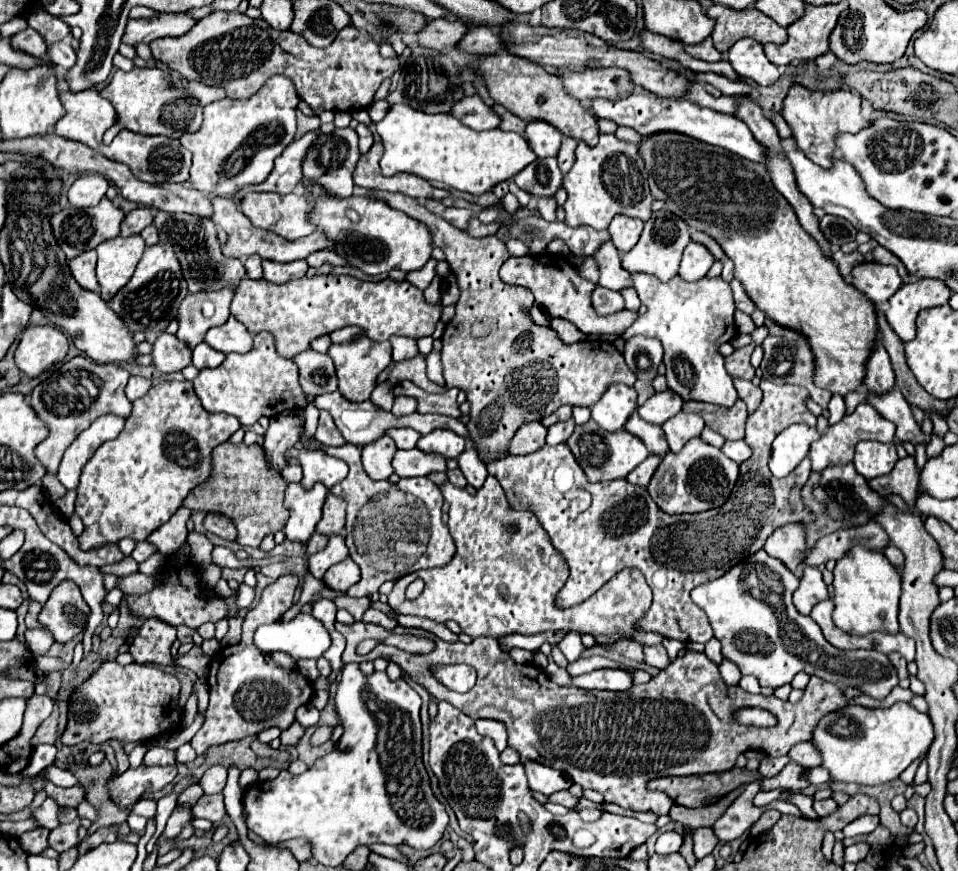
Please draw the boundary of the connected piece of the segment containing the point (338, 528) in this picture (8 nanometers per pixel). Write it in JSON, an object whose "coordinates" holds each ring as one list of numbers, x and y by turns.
{"coordinates":[[331,492,325,498,323,506,323,518,317,524,317,532,331,536,331,534,343,534,345,530,345,500,339,496,333,496]]}

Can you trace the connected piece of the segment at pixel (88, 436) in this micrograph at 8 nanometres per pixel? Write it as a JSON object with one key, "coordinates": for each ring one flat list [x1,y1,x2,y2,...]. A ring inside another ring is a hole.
{"coordinates":[[105,414,97,418,87,430,83,430,67,448,59,464,59,472,57,472,59,482,69,490,77,488,81,470,87,464,87,460,105,440,113,440,115,436,119,436,119,432,123,430,123,424,125,424,125,418,115,414]]}

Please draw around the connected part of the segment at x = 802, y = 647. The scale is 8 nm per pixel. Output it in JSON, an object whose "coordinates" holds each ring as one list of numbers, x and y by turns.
{"coordinates":[[765,550,753,554,747,558,747,564,741,562,737,566,733,566,729,572,725,572,725,576,709,582,709,584,701,584,690,593,693,602,705,610,715,638,721,642,723,646,723,658,733,662,741,674,751,674,759,680,759,684,763,688,779,688,783,684,789,684,791,678,805,670,811,676,821,676,823,680,829,682,837,682,843,688,857,688,865,694,869,694,871,698,883,700,897,684,897,672,891,666,889,658,877,650,853,650,853,652,841,652,839,648,833,648,825,636,821,636,821,628,817,628,817,622,809,616,801,616,791,602,793,592,797,590,799,580,795,578,793,572,789,572,785,566,781,566,779,560,773,560]]}

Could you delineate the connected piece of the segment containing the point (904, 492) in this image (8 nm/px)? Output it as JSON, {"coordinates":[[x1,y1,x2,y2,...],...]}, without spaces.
{"coordinates":[[911,456,899,460,889,474,869,480,869,486,883,498,895,494,901,496,907,506,915,506,913,502,917,500,919,490,919,472,915,460]]}

